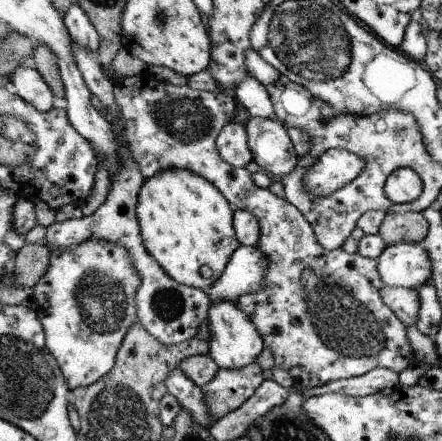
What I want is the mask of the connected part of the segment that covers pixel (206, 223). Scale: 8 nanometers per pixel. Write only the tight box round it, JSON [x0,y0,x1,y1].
[136,170,239,290]

